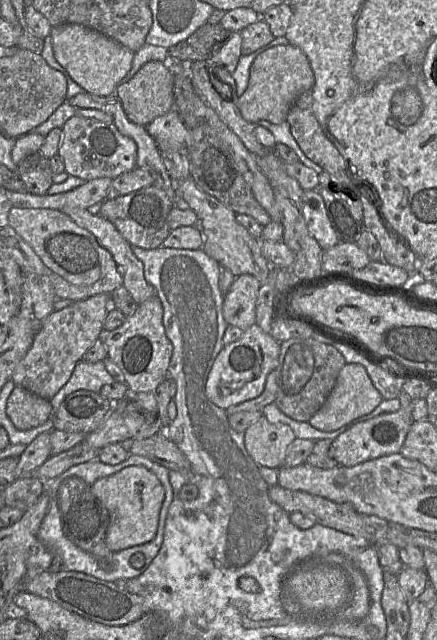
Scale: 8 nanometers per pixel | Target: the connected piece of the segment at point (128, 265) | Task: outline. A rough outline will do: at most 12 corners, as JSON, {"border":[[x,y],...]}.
{"border":[[88,209],[61,211],[111,253],[138,304],[156,295],[143,263],[110,221]]}

